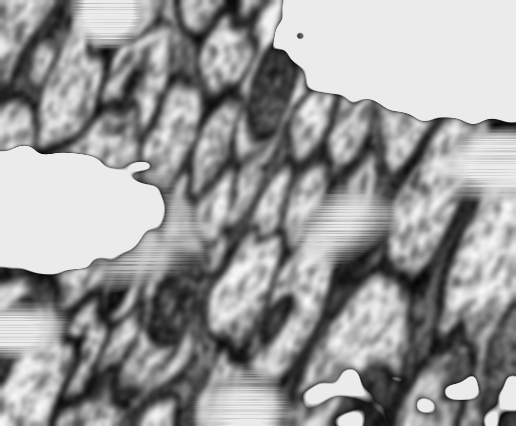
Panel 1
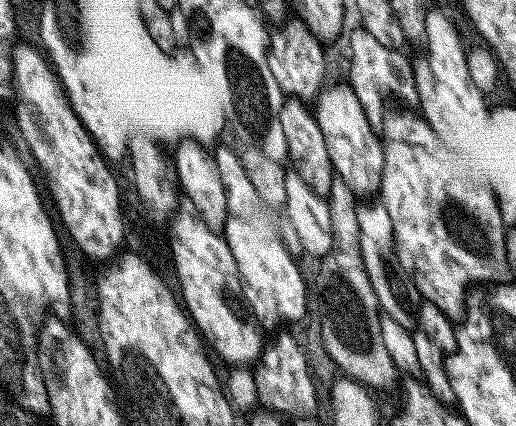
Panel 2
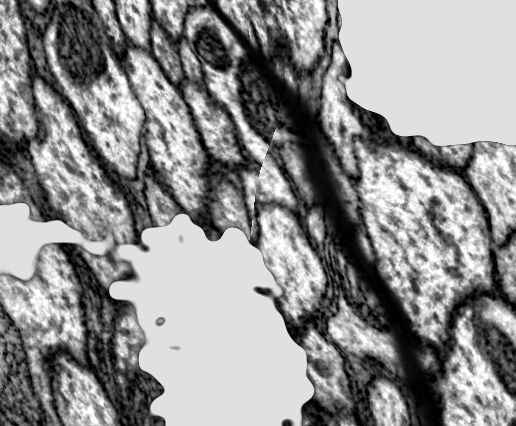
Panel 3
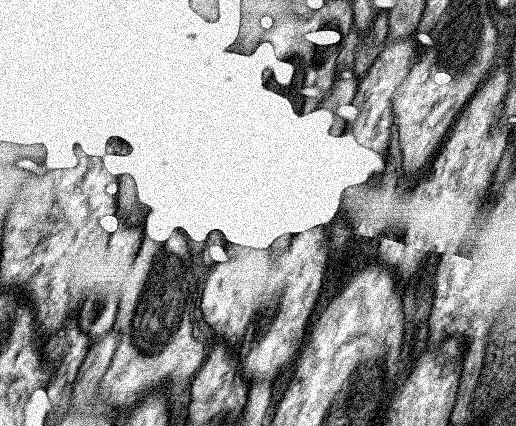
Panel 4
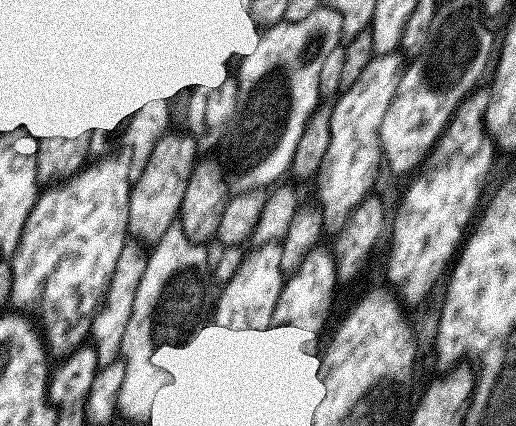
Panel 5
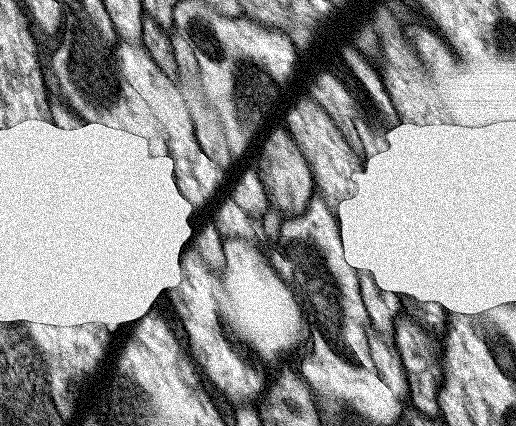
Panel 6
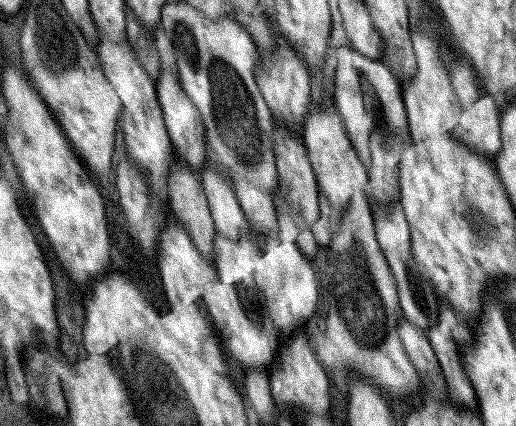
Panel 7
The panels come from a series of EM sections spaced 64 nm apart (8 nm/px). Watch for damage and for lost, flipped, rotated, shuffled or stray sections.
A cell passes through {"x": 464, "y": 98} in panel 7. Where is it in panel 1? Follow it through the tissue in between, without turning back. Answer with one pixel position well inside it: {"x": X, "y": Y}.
{"x": 44, "y": 53}

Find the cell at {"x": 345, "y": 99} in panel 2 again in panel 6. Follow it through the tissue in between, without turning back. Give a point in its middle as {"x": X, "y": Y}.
{"x": 340, "y": 176}

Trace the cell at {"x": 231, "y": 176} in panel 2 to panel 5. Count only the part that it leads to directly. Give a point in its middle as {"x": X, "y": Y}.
{"x": 275, "y": 219}

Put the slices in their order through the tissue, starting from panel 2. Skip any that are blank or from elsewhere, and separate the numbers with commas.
2, 1, 7, 4, 3, 6, 5

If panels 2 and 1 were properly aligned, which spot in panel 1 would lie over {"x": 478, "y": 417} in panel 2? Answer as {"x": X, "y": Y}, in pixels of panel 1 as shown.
{"x": 44, "y": 405}

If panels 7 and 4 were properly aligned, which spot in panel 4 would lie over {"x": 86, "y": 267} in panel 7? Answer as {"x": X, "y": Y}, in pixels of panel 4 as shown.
{"x": 401, "y": 253}

